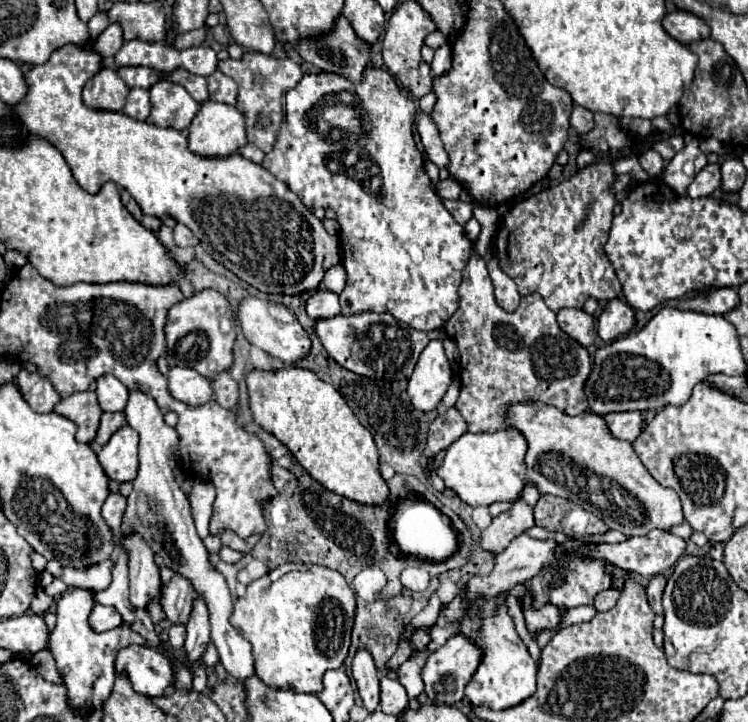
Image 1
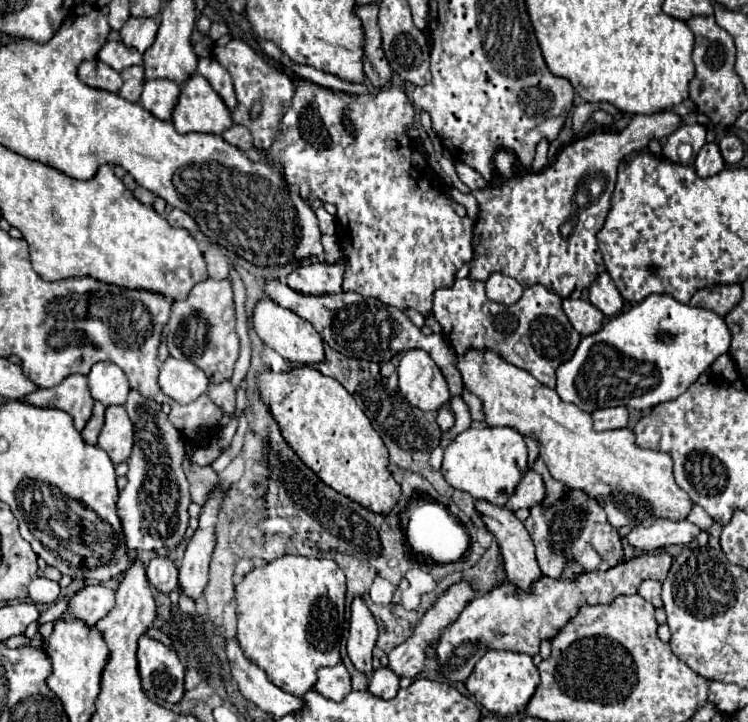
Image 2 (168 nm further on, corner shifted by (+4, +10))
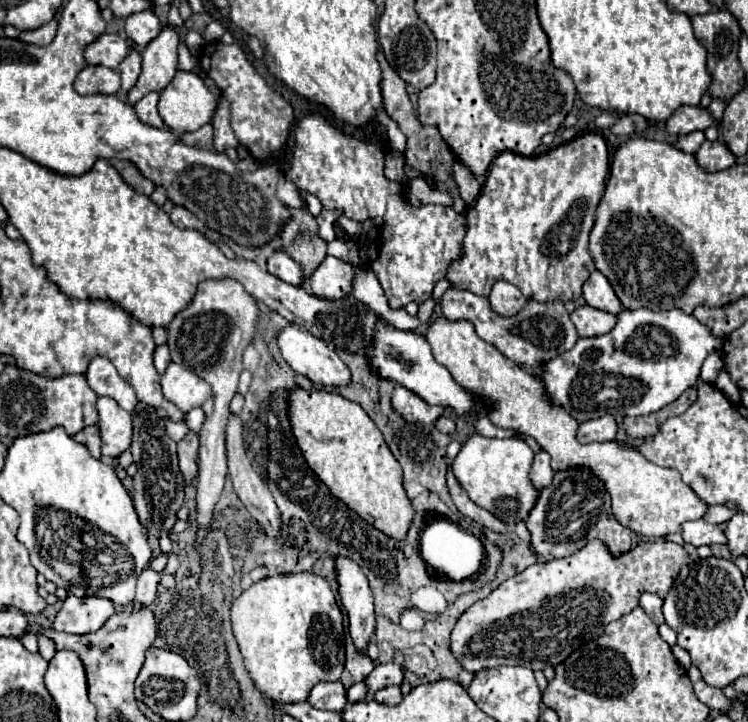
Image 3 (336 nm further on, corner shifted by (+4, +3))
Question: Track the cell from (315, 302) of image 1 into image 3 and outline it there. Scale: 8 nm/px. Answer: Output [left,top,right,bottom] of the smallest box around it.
[268,252,306,286]

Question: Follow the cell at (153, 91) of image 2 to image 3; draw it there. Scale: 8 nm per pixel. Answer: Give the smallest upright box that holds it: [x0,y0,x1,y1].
[134,92,164,128]

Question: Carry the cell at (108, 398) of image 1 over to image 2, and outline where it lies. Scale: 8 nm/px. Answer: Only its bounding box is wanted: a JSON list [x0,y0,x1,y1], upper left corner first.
[88,361,130,407]

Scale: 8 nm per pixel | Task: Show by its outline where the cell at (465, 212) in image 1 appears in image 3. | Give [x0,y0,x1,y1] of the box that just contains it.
[452,162,480,206]

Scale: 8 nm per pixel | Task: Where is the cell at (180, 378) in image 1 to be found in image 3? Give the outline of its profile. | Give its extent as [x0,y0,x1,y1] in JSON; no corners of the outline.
[160,362,210,412]

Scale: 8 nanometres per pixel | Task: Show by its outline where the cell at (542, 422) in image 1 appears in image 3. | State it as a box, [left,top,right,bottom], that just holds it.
[426,316,706,538]

